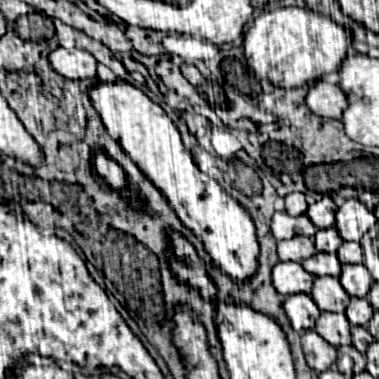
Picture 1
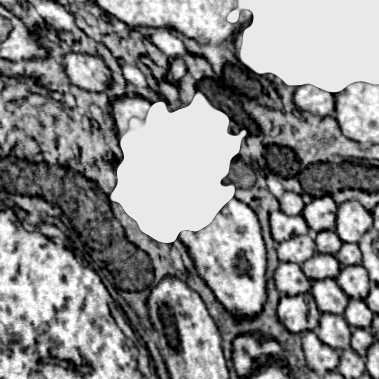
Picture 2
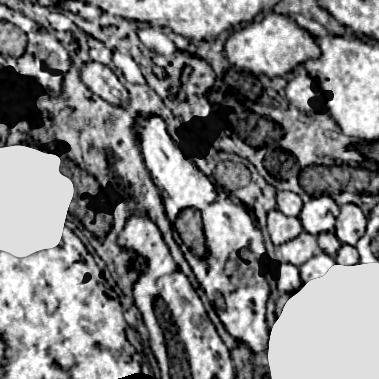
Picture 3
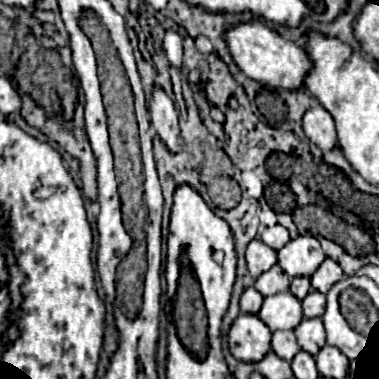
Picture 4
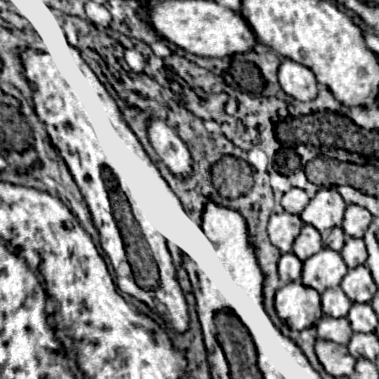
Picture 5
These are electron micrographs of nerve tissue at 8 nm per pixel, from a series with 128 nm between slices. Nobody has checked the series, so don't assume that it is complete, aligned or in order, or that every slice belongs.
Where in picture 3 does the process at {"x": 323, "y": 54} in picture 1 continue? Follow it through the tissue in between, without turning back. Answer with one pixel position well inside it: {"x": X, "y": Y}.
{"x": 271, "y": 47}

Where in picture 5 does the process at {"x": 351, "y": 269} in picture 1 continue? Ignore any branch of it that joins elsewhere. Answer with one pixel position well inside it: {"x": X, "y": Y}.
{"x": 358, "y": 284}

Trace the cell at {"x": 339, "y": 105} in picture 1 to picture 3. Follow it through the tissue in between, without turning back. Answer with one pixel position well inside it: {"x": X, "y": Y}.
{"x": 302, "y": 90}

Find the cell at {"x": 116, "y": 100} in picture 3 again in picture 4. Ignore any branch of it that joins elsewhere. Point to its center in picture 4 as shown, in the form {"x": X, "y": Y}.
{"x": 165, "y": 120}

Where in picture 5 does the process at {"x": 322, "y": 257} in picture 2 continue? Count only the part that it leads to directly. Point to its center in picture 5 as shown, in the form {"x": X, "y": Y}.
{"x": 326, "y": 269}

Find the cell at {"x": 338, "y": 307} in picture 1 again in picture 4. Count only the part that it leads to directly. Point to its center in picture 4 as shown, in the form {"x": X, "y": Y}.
{"x": 285, "y": 346}

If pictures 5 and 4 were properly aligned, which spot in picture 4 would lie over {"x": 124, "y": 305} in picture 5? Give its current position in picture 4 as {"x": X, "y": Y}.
{"x": 97, "y": 276}

